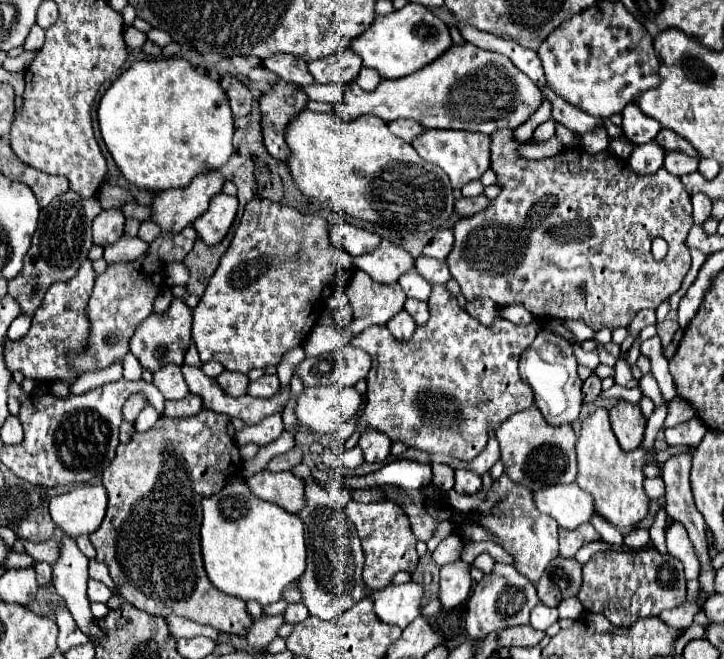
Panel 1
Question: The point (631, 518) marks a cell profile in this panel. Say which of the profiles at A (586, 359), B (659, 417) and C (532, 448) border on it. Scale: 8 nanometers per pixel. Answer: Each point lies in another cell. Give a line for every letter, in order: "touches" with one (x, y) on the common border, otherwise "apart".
A: apart
B: touches (645, 449)
C: touches (576, 459)

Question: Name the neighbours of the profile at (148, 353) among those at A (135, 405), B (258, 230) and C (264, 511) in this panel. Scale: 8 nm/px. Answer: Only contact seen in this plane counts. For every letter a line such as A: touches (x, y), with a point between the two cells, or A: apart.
A: apart
B: touches (191, 325)
C: apart

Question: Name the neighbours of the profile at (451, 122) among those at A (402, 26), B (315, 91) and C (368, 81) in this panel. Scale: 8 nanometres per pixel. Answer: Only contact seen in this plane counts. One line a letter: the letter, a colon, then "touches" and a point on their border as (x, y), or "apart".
A: touches (419, 68)
B: touches (342, 95)
C: touches (364, 89)

